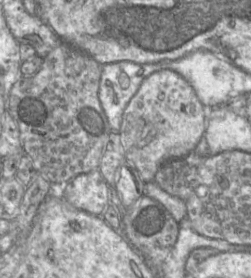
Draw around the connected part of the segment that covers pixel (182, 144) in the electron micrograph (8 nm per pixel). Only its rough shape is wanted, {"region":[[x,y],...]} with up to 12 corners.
{"region":[[179,73],[147,76],[122,114],[144,183],[193,152],[208,109]]}

